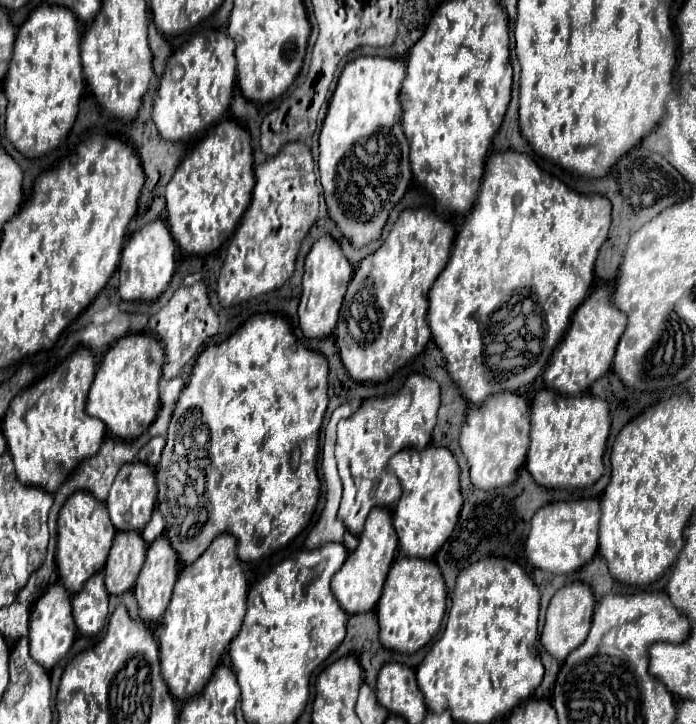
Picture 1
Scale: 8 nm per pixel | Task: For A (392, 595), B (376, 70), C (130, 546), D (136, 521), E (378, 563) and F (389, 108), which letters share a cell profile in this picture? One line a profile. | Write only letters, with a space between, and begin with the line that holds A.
A
B F
C
D
E

